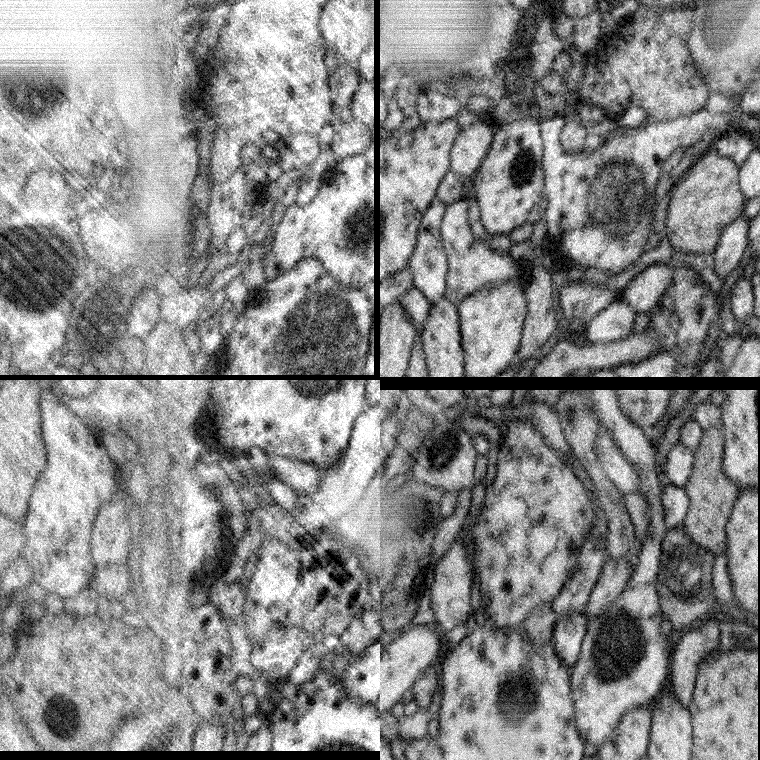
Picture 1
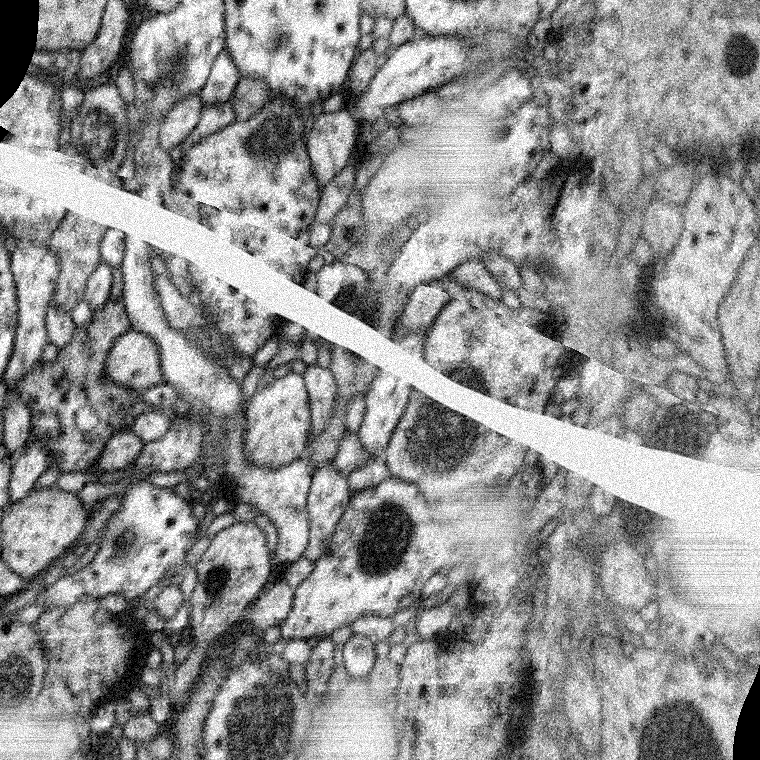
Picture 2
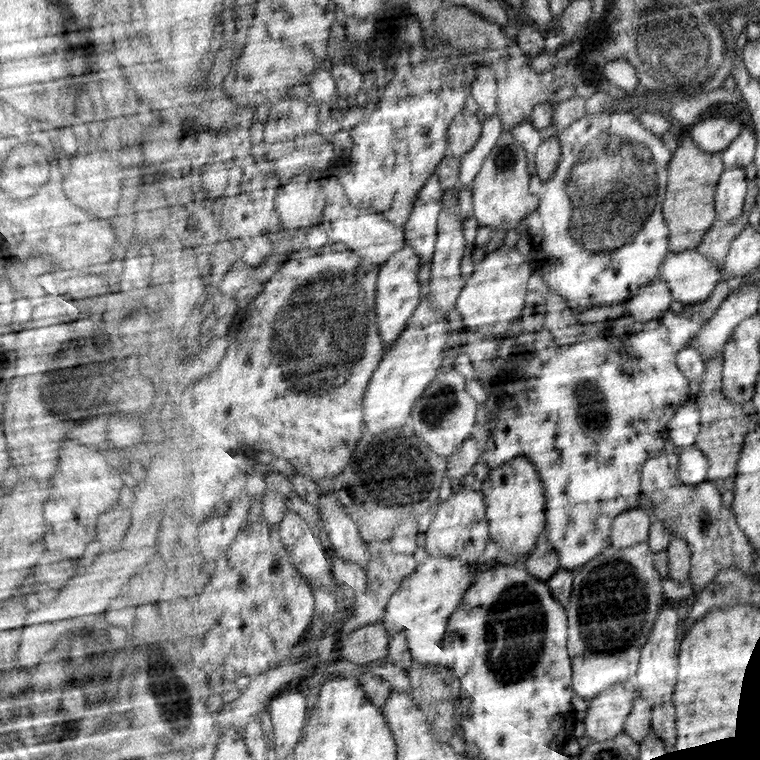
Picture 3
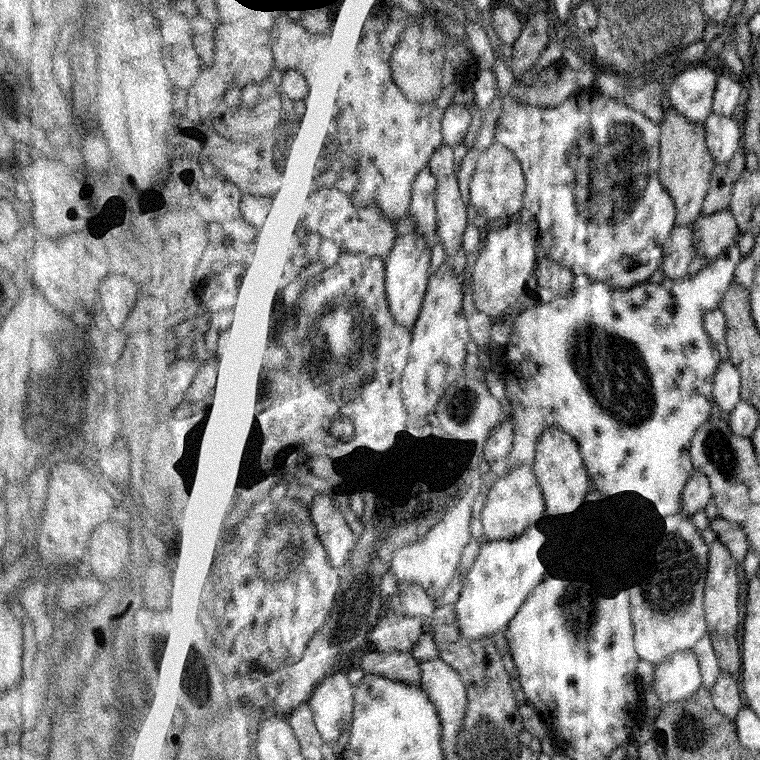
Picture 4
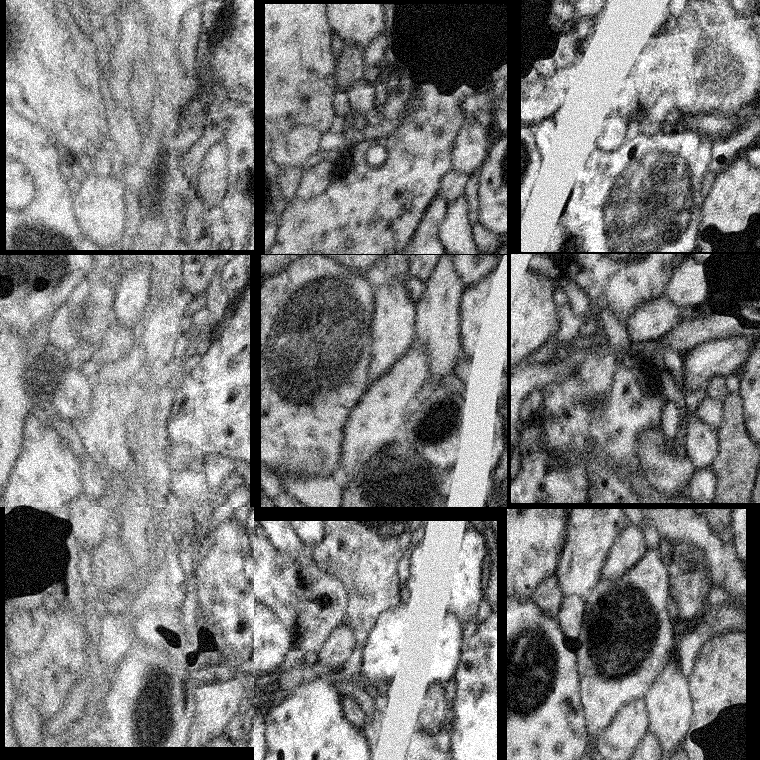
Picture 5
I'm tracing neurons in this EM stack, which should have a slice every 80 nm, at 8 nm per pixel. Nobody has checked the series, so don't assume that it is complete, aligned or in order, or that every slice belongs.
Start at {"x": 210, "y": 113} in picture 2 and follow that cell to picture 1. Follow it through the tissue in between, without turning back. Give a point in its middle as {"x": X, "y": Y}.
{"x": 577, "y": 594}

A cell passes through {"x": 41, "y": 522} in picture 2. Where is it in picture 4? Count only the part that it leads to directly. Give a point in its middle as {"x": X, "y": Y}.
{"x": 688, "y": 167}

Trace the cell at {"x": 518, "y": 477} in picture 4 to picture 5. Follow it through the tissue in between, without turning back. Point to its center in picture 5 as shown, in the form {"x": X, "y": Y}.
{"x": 464, "y": 579}

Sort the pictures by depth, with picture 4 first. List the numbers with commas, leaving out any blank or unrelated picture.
4, 3, 5, 1, 2

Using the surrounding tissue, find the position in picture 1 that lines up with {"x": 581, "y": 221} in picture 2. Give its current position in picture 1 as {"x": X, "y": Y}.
{"x": 192, "y": 540}

